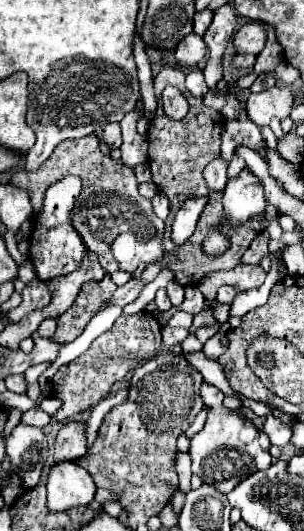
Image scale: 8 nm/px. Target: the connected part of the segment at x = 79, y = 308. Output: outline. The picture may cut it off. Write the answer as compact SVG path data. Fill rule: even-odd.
M106 275L98 283L96 281L86 283L86 287L82 287L82 291L78 293L78 299L74 301L74 307L70 307L66 315L58 317L58 329L52 339L62 345L72 343L78 335L82 335L84 327L96 315L96 311L106 307L106 299L110 299L114 291L116 291L116 285L110 279L110 275Z

